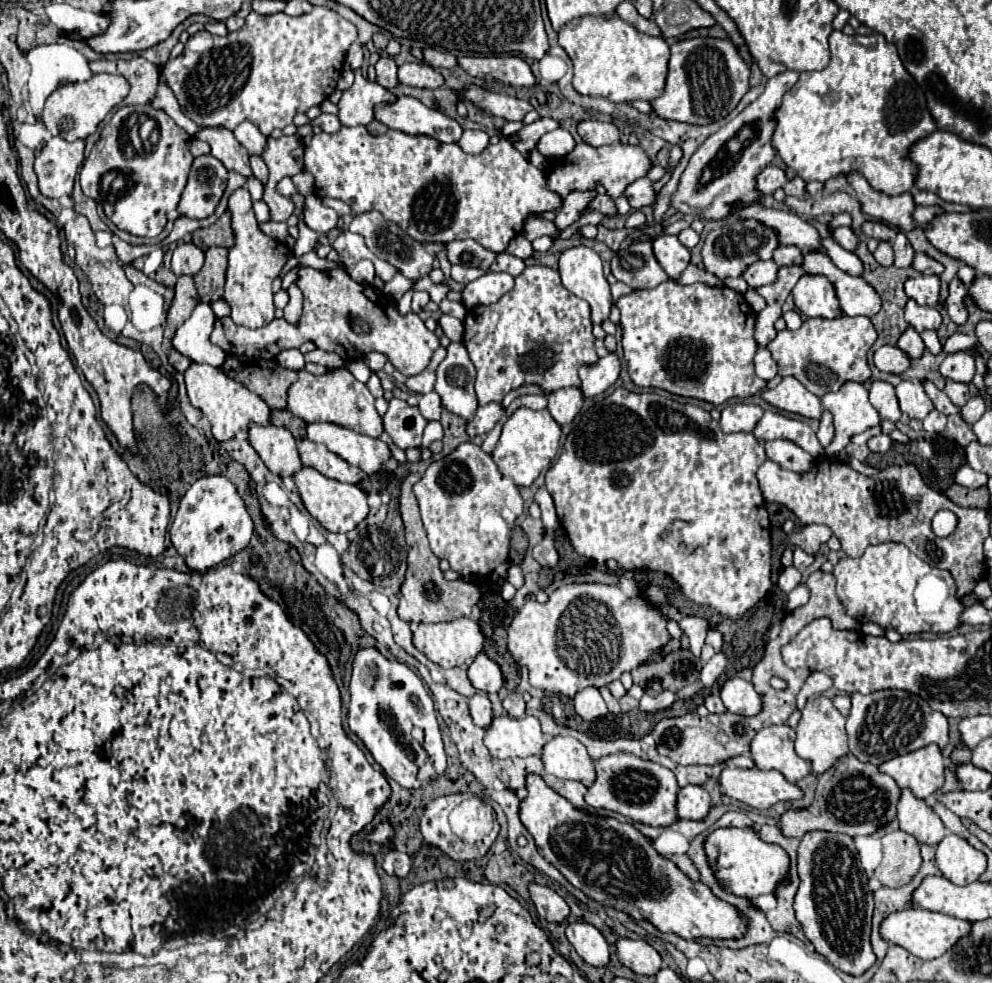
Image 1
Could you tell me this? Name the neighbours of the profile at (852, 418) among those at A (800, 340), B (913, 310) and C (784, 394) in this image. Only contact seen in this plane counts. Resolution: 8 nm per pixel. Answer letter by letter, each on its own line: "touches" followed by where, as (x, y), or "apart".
A: touches (841, 386)
B: apart
C: touches (822, 404)

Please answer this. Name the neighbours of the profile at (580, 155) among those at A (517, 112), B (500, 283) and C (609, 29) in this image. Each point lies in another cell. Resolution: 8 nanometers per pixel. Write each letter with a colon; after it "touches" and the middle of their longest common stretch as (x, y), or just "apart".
A: apart
B: apart
C: apart

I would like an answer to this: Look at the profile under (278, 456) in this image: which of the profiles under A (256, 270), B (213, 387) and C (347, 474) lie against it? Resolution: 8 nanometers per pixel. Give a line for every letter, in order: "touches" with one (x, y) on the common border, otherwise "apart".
A: apart
B: touches (258, 424)
C: touches (299, 454)

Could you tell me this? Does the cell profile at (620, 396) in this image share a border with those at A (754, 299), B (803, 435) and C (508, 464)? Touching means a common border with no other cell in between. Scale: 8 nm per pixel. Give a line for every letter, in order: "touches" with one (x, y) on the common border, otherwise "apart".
A: apart
B: touches (756, 438)
C: touches (555, 458)

